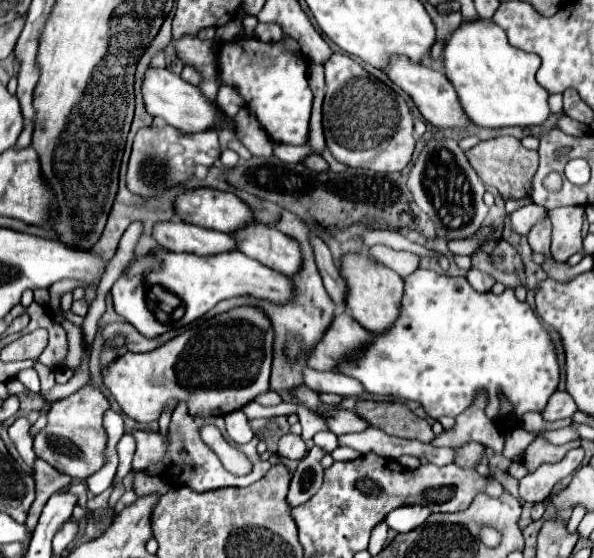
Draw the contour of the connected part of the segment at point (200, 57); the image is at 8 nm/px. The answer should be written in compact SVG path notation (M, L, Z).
M184 36L182 40L174 40L176 52L178 56L184 60L184 64L194 64L202 76L204 82L200 84L202 92L206 94L206 98L216 100L216 92L218 92L218 84L214 80L216 76L216 46L210 40L198 40L198 38L190 38Z

